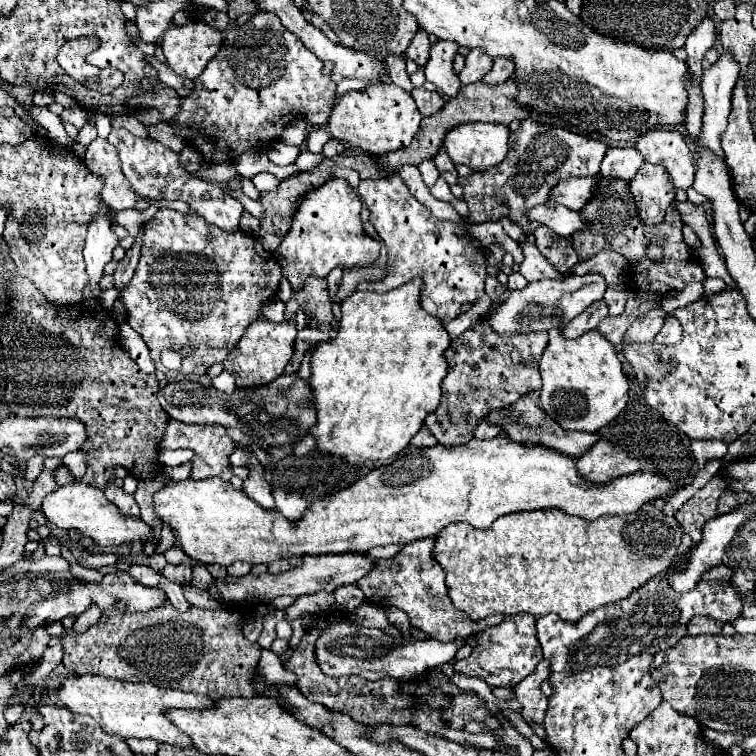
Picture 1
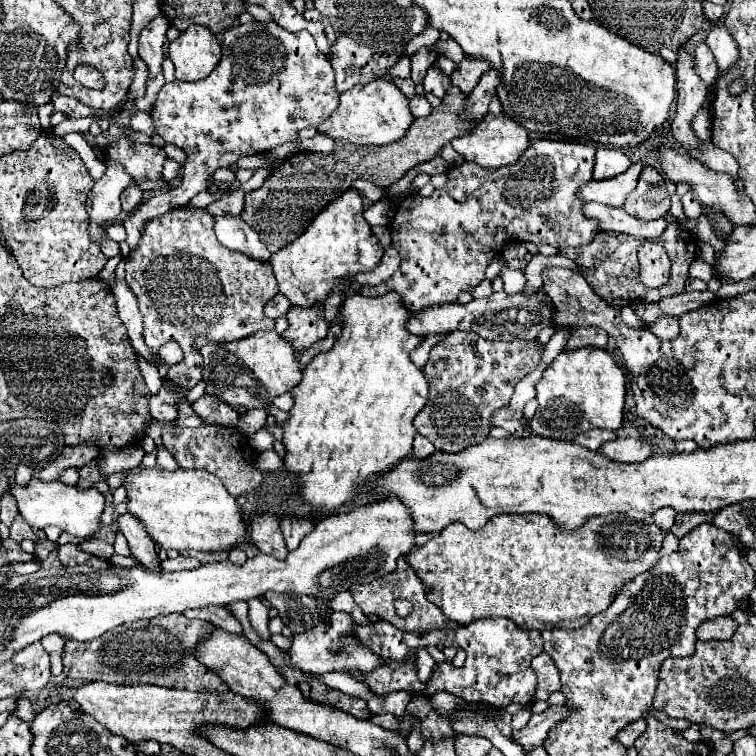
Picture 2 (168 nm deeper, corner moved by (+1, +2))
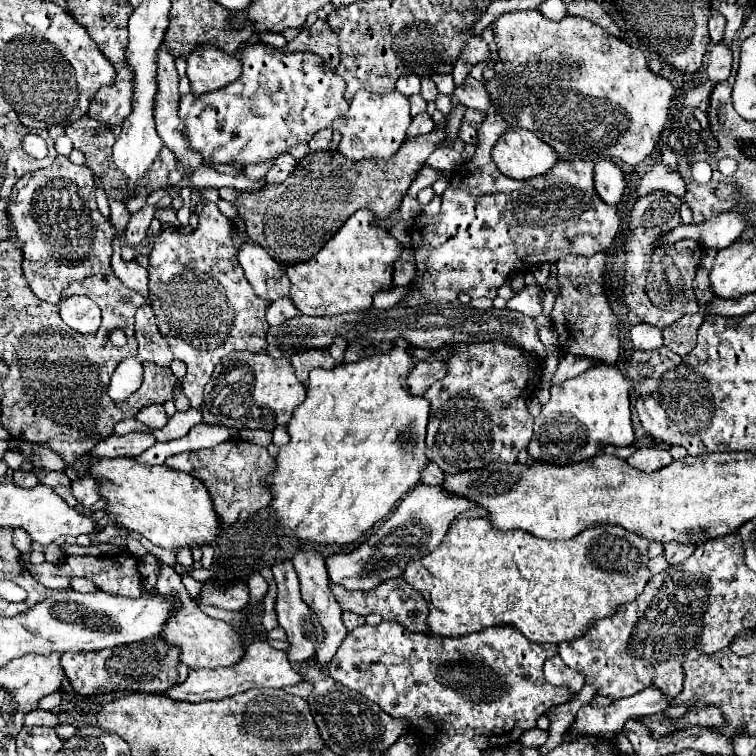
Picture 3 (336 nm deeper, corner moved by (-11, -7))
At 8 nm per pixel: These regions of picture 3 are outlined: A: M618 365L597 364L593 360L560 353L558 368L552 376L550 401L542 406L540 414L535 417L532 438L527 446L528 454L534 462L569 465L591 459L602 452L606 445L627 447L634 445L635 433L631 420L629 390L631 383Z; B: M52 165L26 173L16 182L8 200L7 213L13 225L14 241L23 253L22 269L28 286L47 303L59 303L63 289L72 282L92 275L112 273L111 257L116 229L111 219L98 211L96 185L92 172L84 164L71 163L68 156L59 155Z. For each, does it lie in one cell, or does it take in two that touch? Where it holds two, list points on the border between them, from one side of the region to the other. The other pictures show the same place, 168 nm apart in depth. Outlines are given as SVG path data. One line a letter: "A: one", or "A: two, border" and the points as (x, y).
A: two, border (596, 363), (582, 373), (552, 386)
B: one

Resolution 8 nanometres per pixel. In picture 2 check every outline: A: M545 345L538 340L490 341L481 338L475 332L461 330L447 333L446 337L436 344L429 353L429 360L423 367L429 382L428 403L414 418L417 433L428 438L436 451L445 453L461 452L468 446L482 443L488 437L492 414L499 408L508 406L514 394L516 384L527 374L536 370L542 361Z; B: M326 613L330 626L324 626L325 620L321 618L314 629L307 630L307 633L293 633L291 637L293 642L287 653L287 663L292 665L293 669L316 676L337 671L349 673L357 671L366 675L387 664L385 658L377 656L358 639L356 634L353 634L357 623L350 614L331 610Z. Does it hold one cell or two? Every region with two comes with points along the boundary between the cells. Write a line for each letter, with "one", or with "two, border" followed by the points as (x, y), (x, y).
A: one
B: one

